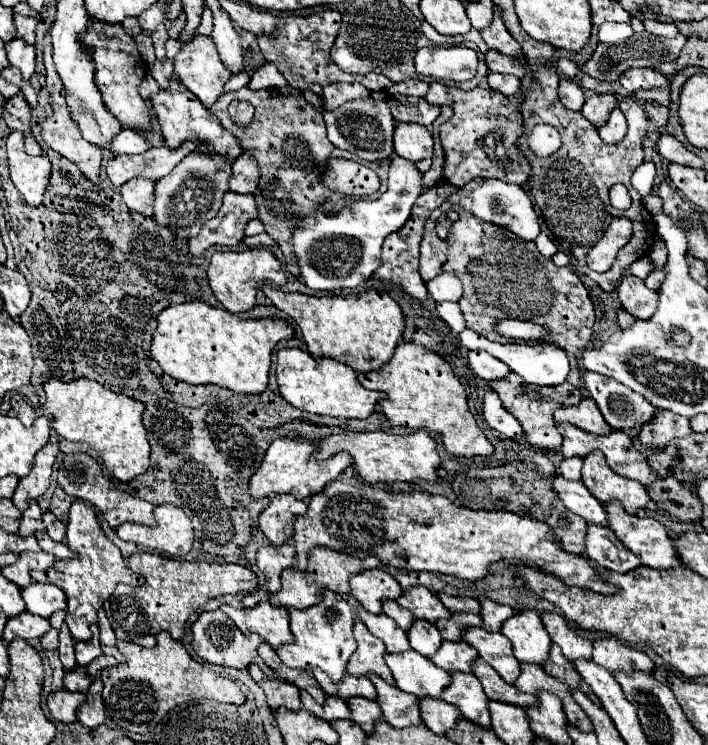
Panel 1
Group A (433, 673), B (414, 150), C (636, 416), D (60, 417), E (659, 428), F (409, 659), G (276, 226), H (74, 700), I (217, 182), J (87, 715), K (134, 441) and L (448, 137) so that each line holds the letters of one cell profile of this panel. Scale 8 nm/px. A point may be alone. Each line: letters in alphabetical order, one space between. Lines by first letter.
A F
B
C
D K
E
G
H
I
J
L

